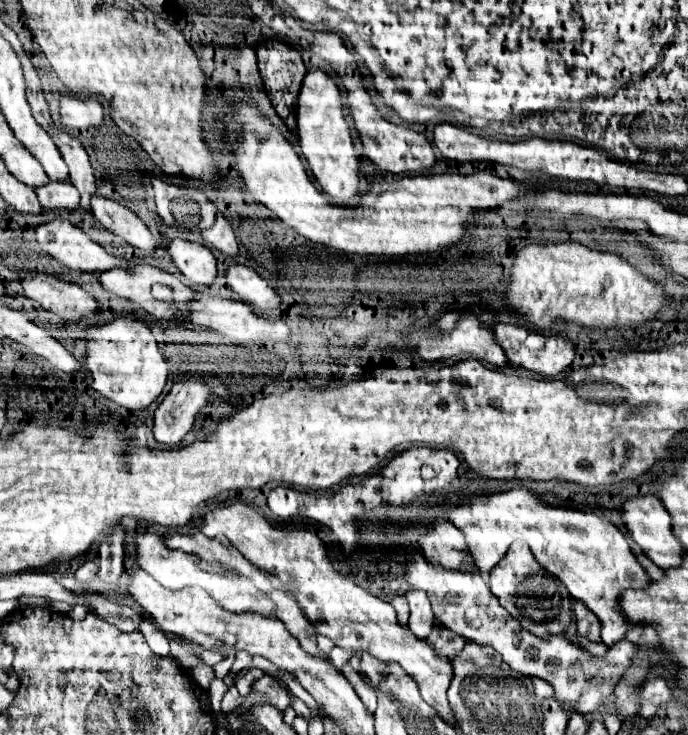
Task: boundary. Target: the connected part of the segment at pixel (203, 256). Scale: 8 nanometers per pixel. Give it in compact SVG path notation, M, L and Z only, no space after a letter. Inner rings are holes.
M173 240L167 248L181 274L199 286L211 286L217 276L217 260L209 248L189 240Z

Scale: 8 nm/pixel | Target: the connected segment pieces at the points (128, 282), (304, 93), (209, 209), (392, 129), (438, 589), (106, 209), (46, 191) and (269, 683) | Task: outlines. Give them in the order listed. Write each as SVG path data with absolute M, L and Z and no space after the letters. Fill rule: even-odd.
M135 266L135 272L121 272L119 268L111 270L111 272L103 272L103 276L99 276L99 282L105 290L111 290L115 296L137 302L151 316L159 316L159 314L163 314L163 318L181 316L181 320L185 320L183 318L185 314L183 312L179 314L179 310L185 310L185 296L189 298L191 288L185 286L177 278L177 274L167 274L167 272L163 272L159 268L153 268L153 266ZM153 284L165 284L165 286L173 288L173 292L175 292L173 298L179 304L179 310L173 310L173 308L165 310L165 304L157 302L151 296L151 286Z
M307 70L303 78L303 88L299 90L297 104L297 138L303 156L309 162L313 176L317 178L323 192L337 200L349 200L359 188L359 158L351 140L349 122L343 118L341 92L321 70Z
M210 201L207 202L207 206L200 206L200 221L198 224L200 230L208 229L213 225L216 212L216 207Z
M369 104L369 106L349 106L351 108L351 116L355 122L355 130L359 132L359 138L363 142L363 156L369 158L371 162L375 162L381 170L391 172L391 174L405 174L405 172L427 172L435 166L435 154L431 144L427 142L427 138L419 132L413 132L407 126L395 126L387 120L381 118L379 110Z
M415 554L413 558L409 558L405 564L405 576L413 588L421 588L427 592L433 606L433 614L445 628L453 630L465 640L495 648L501 654L503 662L507 662L521 676L541 678L549 682L555 690L555 700L559 704L565 702L573 712L587 714L593 708L597 708L603 700L613 698L615 682L631 666L629 658L637 652L637 646L633 646L627 640L619 640L607 650L605 656L587 656L587 652L571 644L565 636L539 638L527 630L521 630L521 624L499 604L499 600L483 582L479 572L445 570L423 560L427 560L423 554ZM585 668L589 668L589 678L583 674Z
M93 196L91 206L95 212L95 218L105 230L121 236L129 246L141 250L143 256L155 254L159 246L153 234L149 232L149 228L143 224L143 220L137 214L133 214L123 204L117 204L115 200L109 200L105 196Z
M49 182L47 188L39 188L37 198L47 212L57 212L57 210L75 212L81 208L79 206L79 192L75 192L71 182L67 182L67 184Z
M262 676L254 681L251 692L245 697L242 705L243 709L237 710L238 714L248 712L253 706L261 705L264 702L273 704L277 710L285 710L287 706L291 706L289 700L289 692L285 688L279 686L279 682L271 676Z

